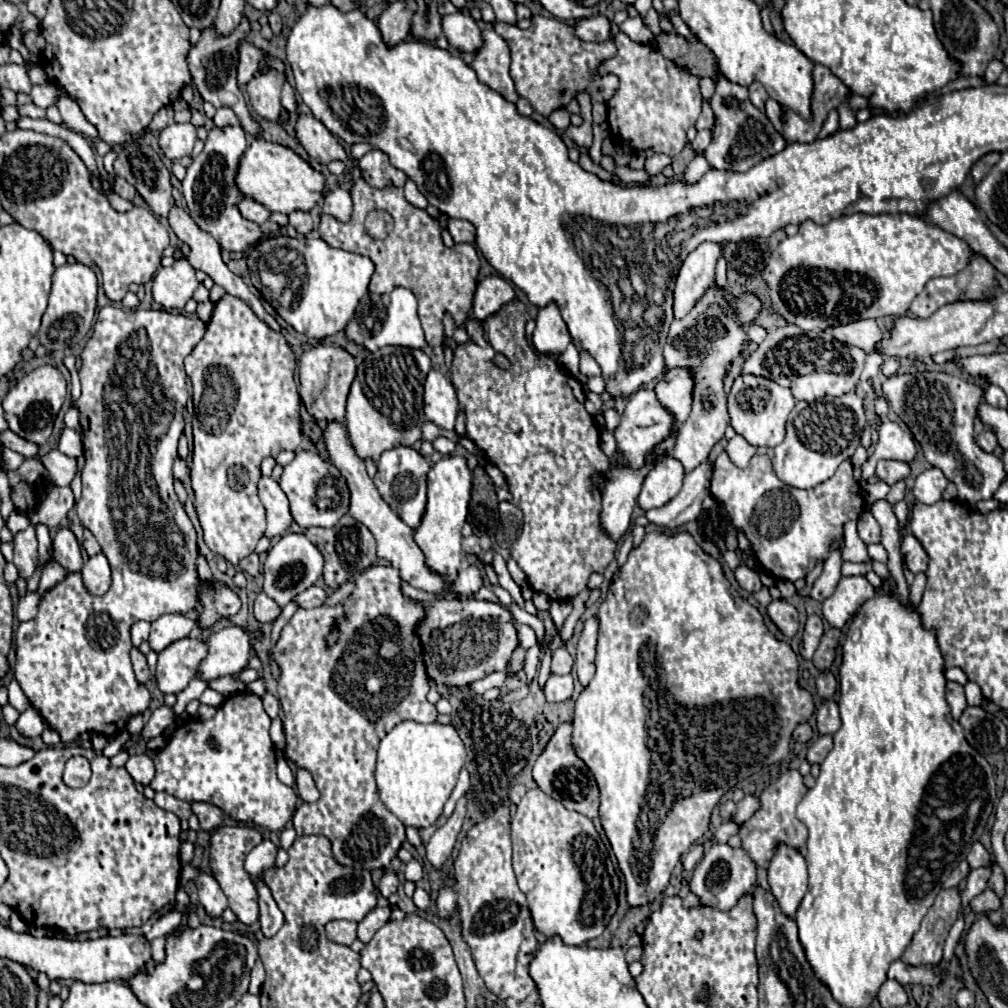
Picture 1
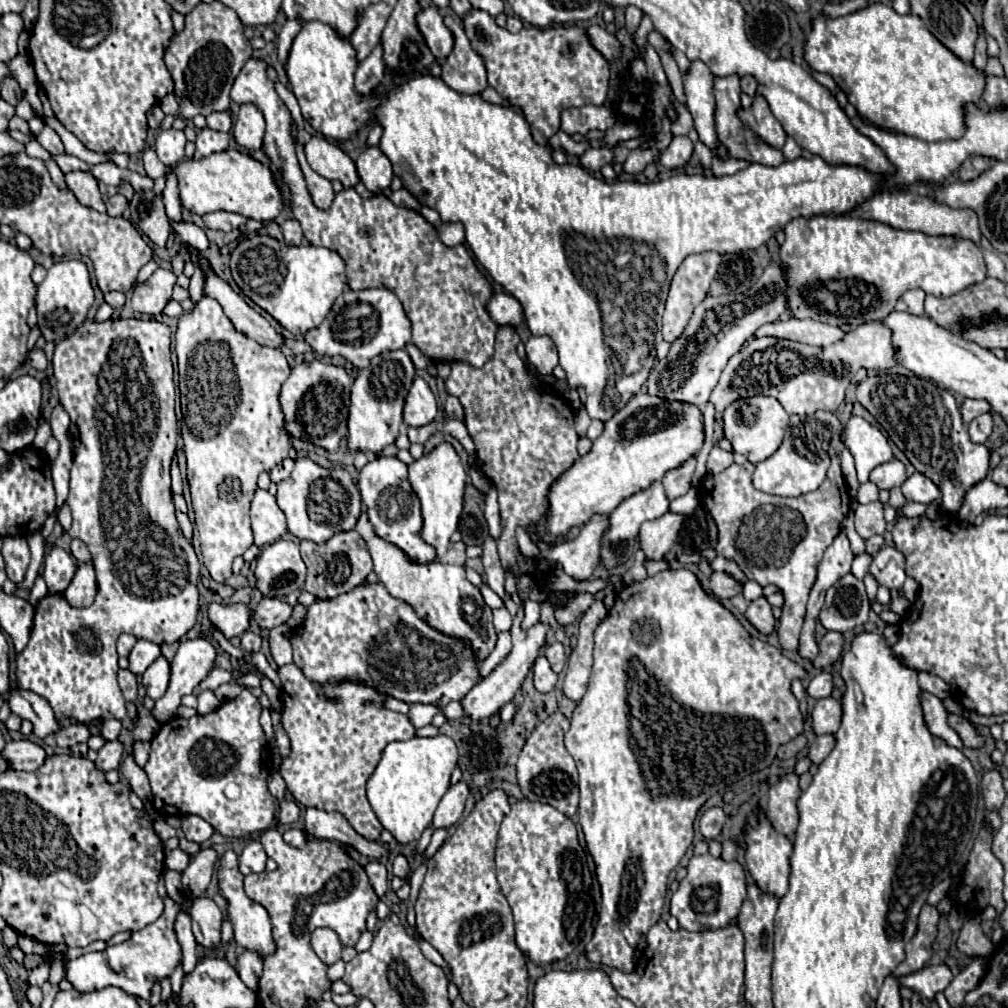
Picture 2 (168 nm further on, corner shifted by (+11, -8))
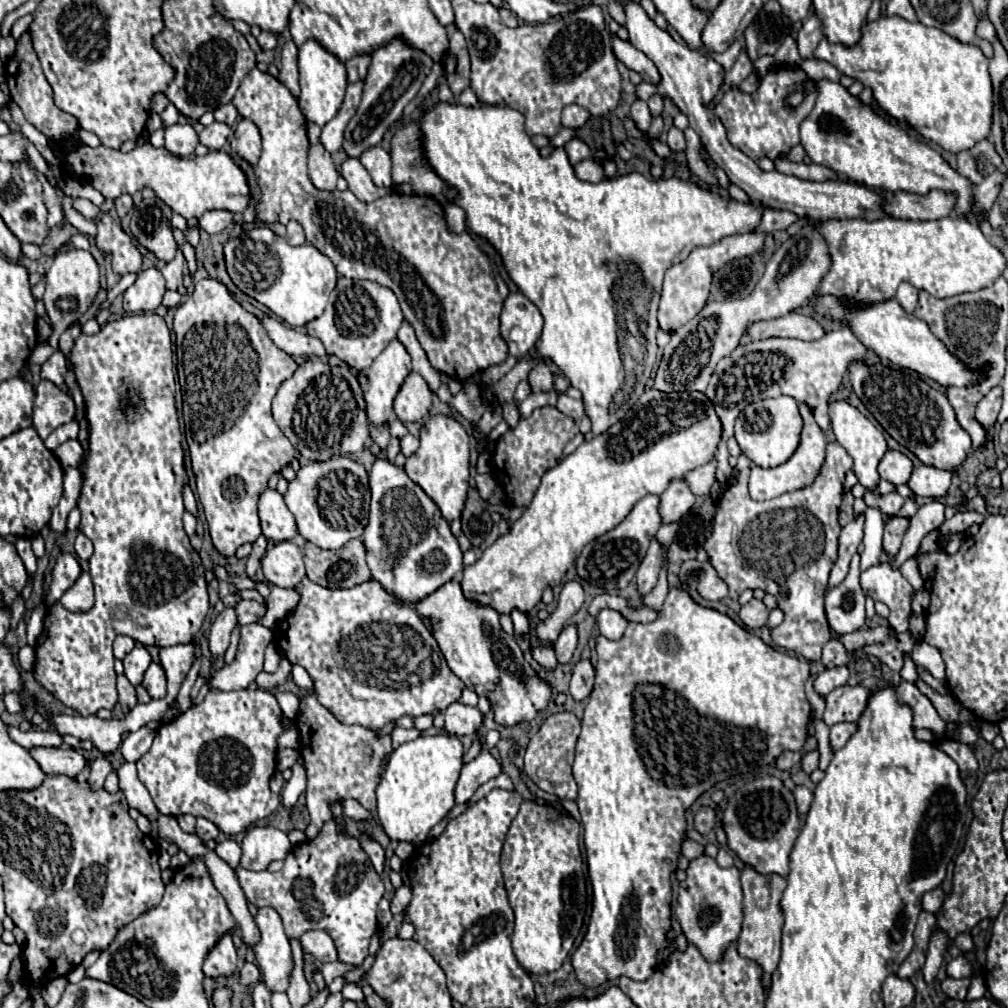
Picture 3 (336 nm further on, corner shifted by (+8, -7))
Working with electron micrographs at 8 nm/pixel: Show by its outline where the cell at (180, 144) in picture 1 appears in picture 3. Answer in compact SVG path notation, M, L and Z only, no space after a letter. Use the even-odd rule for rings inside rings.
M176 123L166 129L166 149L174 155L192 155L198 143L198 133L190 123Z

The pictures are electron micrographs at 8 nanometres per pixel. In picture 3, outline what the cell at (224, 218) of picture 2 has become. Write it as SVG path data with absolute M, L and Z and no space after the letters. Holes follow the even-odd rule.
M206 211L198 219L198 223L210 235L212 233L220 233L220 231L224 231L232 223L232 213L230 211Z

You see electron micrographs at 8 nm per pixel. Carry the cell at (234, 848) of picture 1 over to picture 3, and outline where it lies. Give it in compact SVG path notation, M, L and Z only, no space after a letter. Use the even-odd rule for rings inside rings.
M270 907L258 909L254 919L262 933L260 943L254 947L254 955L258 959L264 983L270 991L286 991L292 977L294 959L282 927L282 919Z

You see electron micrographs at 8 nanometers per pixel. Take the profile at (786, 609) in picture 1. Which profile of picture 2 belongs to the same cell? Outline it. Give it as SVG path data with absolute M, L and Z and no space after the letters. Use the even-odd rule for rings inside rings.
M757 598L757 600L753 600L751 604L749 604L749 608L747 608L747 612L745 612L745 618L761 632L761 634L771 634L773 630L775 630L775 624L777 624L777 620L775 620L775 616L773 616L773 612L771 612L771 606L769 606L769 602L765 600L765 598Z

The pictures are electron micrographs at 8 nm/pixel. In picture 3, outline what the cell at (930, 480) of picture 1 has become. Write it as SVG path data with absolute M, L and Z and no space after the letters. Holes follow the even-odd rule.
M922 465L912 471L908 485L916 497L940 499L948 493L950 479L952 479L952 471L942 471L932 465Z

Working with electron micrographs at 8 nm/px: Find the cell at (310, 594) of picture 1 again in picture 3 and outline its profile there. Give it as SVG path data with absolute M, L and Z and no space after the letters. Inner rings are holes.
M240 599L234 609L236 609L236 617L238 617L240 625L256 623L264 615L264 611L266 611L264 605L260 605L256 601L246 601L246 599Z

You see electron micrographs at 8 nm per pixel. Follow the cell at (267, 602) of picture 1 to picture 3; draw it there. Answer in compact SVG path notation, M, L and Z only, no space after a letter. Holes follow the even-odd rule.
M224 609L216 621L210 627L210 635L208 635L208 647L212 657L222 657L224 651L228 649L228 639L230 639L230 631L236 625L236 611Z

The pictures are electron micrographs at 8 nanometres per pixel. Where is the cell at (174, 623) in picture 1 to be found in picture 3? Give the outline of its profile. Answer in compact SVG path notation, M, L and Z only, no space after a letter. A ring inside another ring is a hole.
M136 645L128 655L126 659L122 661L124 663L124 675L126 679L138 687L142 683L142 677L150 665L150 653L142 647L142 645Z

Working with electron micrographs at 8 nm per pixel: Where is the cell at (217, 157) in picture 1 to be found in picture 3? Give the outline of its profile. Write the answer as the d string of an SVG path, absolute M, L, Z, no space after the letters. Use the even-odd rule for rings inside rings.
M214 121L212 125L204 127L204 131L200 133L200 143L206 145L208 149L216 151L216 149L222 149L222 145L228 139L228 135L230 135L230 127L226 123Z

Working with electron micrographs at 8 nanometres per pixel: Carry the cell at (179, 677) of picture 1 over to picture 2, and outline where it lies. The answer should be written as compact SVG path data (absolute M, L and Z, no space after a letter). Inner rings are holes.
M159 656L145 672L143 672L143 684L147 690L147 696L153 700L159 700L167 688L171 678L171 664L165 656Z

